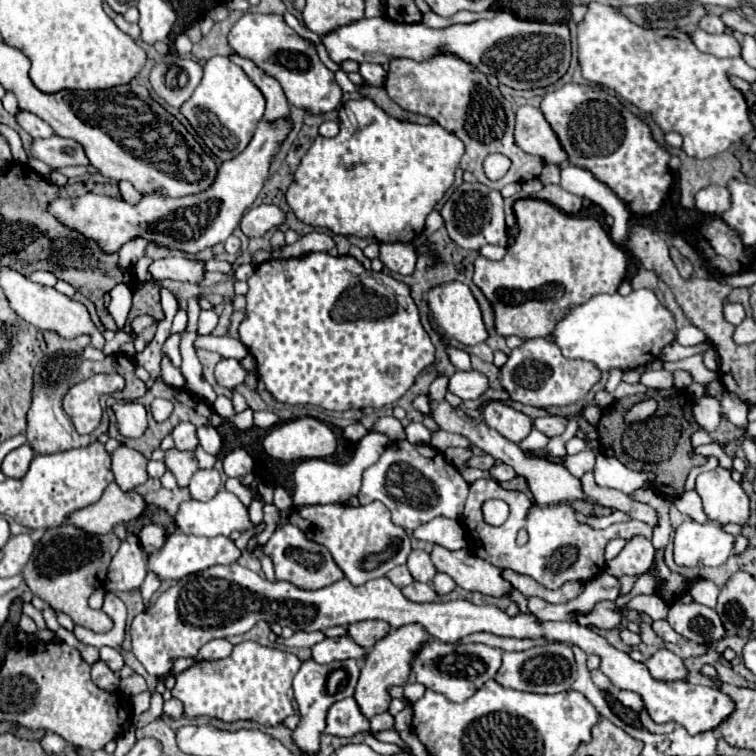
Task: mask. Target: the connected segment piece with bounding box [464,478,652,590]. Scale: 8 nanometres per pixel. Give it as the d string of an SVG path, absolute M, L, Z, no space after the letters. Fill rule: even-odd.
M484 478L476 480L470 486L470 496L468 496L466 508L464 508L464 524L468 528L470 546L472 546L474 554L480 556L482 560L494 564L496 568L510 568L518 574L528 574L536 580L542 576L542 570L546 572L546 564L548 564L548 582L540 582L540 584L550 590L556 590L564 582L570 582L570 580L588 582L590 578L598 576L606 568L604 548L606 548L608 540L612 540L612 538L630 540L632 536L644 536L648 540L652 538L652 526L648 526L644 522L626 520L626 522L612 524L604 530L594 530L588 524L580 522L576 518L574 508L566 502L538 506L538 504L530 502L530 498L524 492L504 490L498 482L484 480ZM492 498L500 498L510 506L508 519L502 526L490 526L482 518L482 504ZM521 529L528 530L528 534L530 534L530 540L524 546L516 544L516 534Z

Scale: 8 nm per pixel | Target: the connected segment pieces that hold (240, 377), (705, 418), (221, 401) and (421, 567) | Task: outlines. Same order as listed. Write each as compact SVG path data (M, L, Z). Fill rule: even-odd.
M228 358L228 360L220 360L216 364L216 382L220 386L234 390L236 386L244 384L244 378L246 378L246 372L238 360Z
M710 396L698 398L696 406L694 406L694 416L704 430L708 430L708 432L716 430L718 422L720 422L720 400L710 398Z
M218 396L214 402L212 402L212 408L224 416L224 418L232 418L234 416L234 406L232 406L232 400L226 398L226 396Z
M412 550L408 554L408 562L406 562L410 574L414 576L414 580L418 582L430 582L436 574L436 568L430 560L430 554L424 550Z

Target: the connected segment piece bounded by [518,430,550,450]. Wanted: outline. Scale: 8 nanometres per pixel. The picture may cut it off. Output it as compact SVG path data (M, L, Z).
M534 430L524 442L520 442L518 446L522 448L522 450L540 450L540 442L546 446L548 442L550 442L550 438L548 436L544 436L544 434L540 434L540 430Z

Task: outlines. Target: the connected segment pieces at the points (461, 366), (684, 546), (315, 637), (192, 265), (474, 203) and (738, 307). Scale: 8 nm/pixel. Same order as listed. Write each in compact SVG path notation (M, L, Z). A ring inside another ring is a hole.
M448 346L448 348L446 348L446 354L448 354L450 362L452 362L458 370L470 370L470 368L472 368L472 366L470 366L470 356L468 356L464 350Z
M686 520L675 530L674 561L679 566L720 566L734 552L734 536L722 530L722 524L708 520L706 528L694 528L698 522Z
M316 630L316 632L296 632L292 638L284 640L284 638L278 638L278 644L284 644L284 646L314 646L316 642L322 642L326 638L326 634L322 630Z
M166 258L166 260L154 260L148 266L148 272L154 280L186 280L196 284L202 278L204 262L198 260L186 260L186 258Z
M464 182L460 188L456 188L450 198L446 200L442 208L444 226L448 230L448 236L466 250L480 250L486 244L498 244L506 246L506 226L492 226L492 188L480 184L480 182Z
M728 302L726 306L724 306L724 320L726 322L730 322L730 324L740 324L742 320L746 318L746 314L744 314L744 308L742 308L742 304L732 304L732 302Z

